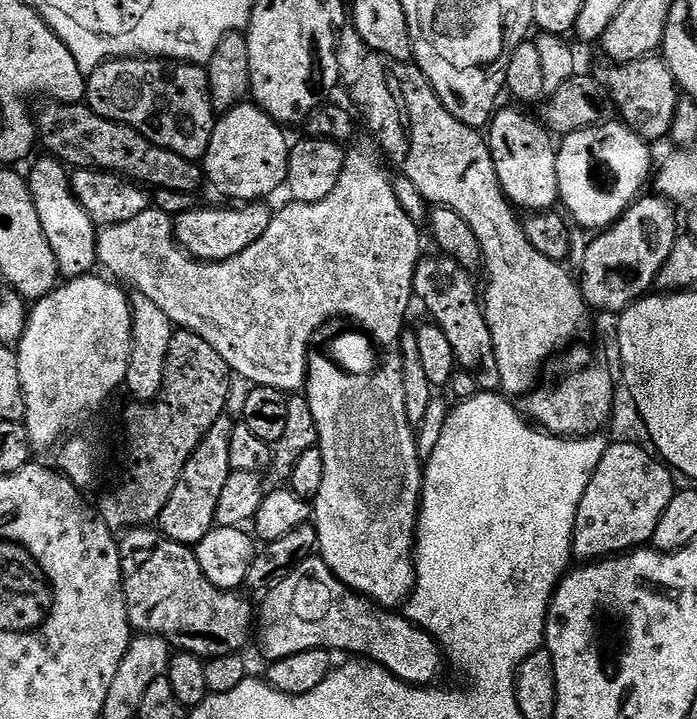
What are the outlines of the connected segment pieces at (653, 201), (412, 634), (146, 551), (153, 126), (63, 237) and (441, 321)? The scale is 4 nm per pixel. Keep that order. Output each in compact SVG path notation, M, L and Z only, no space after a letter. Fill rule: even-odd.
M641 195L611 228L587 241L584 258L578 264L584 277L581 275L578 283L589 309L619 314L653 291L666 258L674 250L678 229L676 212L672 209L675 207L660 195L651 195Z
M322 559L302 561L263 600L264 605L258 608L258 636L260 632L265 661L285 660L290 654L315 648L326 648L336 654L357 652L357 657L367 657L394 678L417 686L439 681L436 679L440 671L446 668L442 649L429 632L410 623L407 616L385 610L351 592Z
M152 526L134 528L123 533L119 541L120 565L124 575L124 597L128 620L137 633L145 636L160 636L173 649L189 652L201 658L234 656L243 653L248 644L248 635L254 632L254 608L240 597L236 590L214 586L202 574L195 551L187 544L179 544L166 538L163 532Z
M125 58L99 64L86 80L86 104L102 118L127 124L150 142L194 161L206 154L218 119L212 107L207 71L198 64L169 62L163 58Z
M44 159L48 160L38 161L26 172L28 189L34 198L46 242L50 242L50 250L54 250L61 277L65 281L76 280L79 276L89 275L95 269L92 267L98 264L98 229L90 214L86 214L76 201L69 169L59 159Z
M436 254L433 260L421 259L416 265L412 290L417 301L424 303L431 319L446 334L447 341L454 348L454 358L463 371L469 372L478 382L482 392L500 392L498 358L494 358L494 342L488 319L484 316L478 288L472 285L473 277L461 264L456 264L443 254Z

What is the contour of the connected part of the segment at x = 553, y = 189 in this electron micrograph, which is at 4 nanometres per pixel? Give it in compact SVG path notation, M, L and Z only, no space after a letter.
M519 107L502 108L491 117L486 128L486 139L504 195L517 209L525 208L525 213L528 214L555 209L560 199L560 191L556 161L557 145L554 143L553 133L549 132L537 117L535 120L534 117L519 112L524 111Z

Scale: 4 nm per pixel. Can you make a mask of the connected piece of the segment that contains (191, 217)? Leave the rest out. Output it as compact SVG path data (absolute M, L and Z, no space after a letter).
M248 202L243 205L244 208L239 212L239 207L228 206L232 208L196 208L179 213L177 224L174 224L174 235L176 243L184 251L190 253L195 260L206 260L215 262L217 260L229 260L242 250L254 246L262 234L270 226L274 215L273 209L267 208L264 202Z

